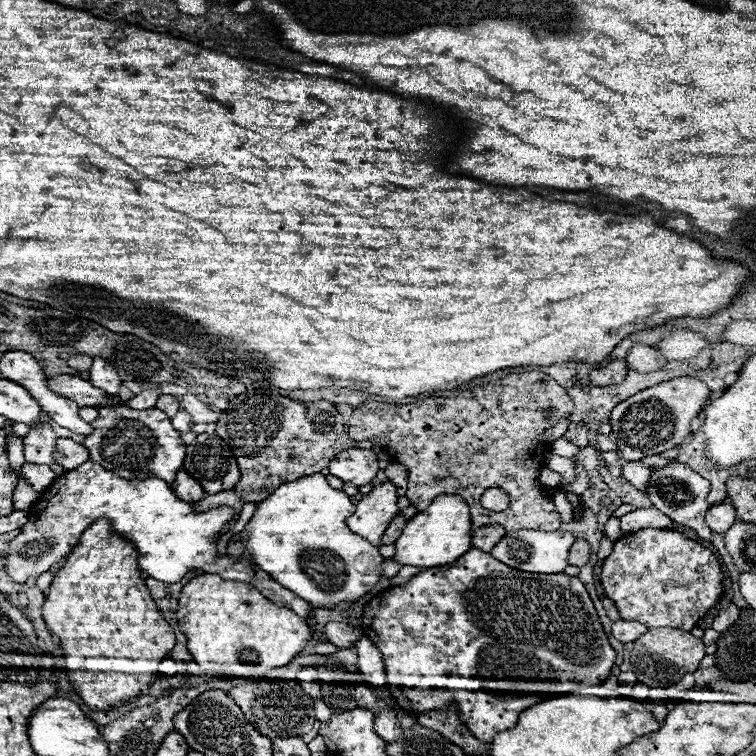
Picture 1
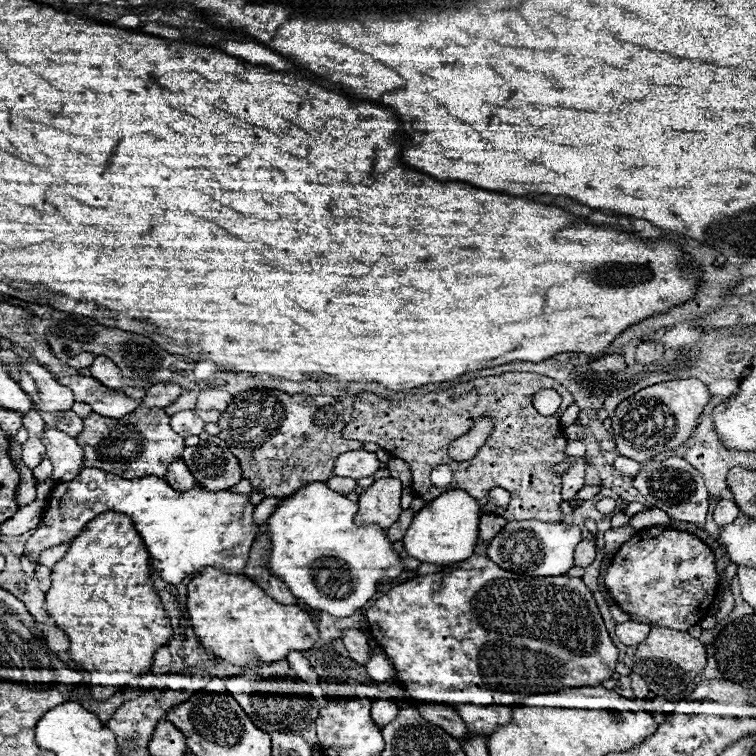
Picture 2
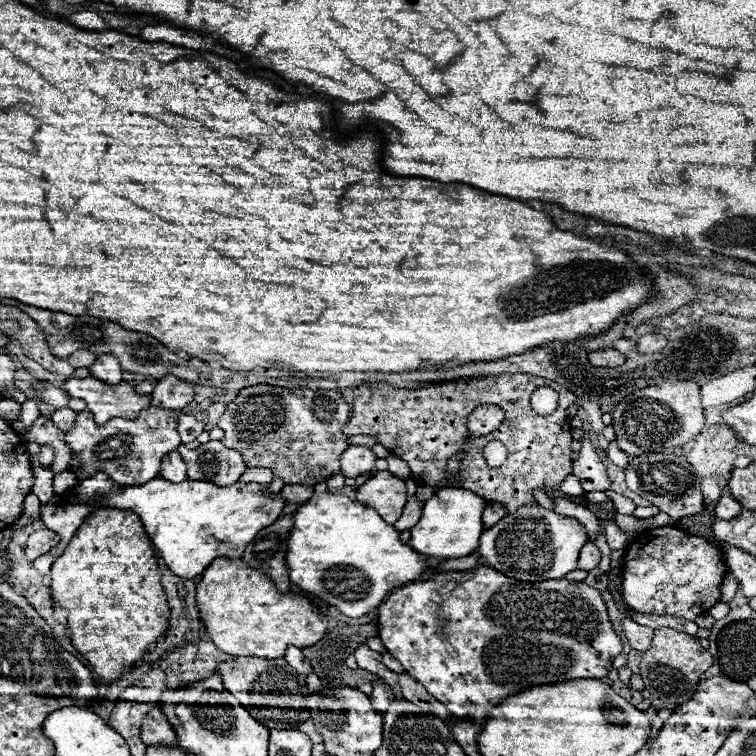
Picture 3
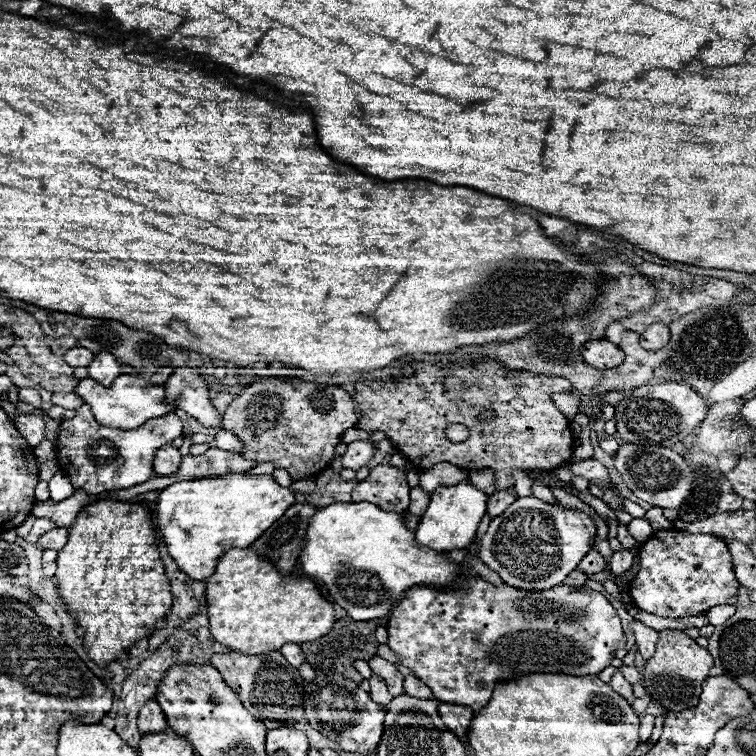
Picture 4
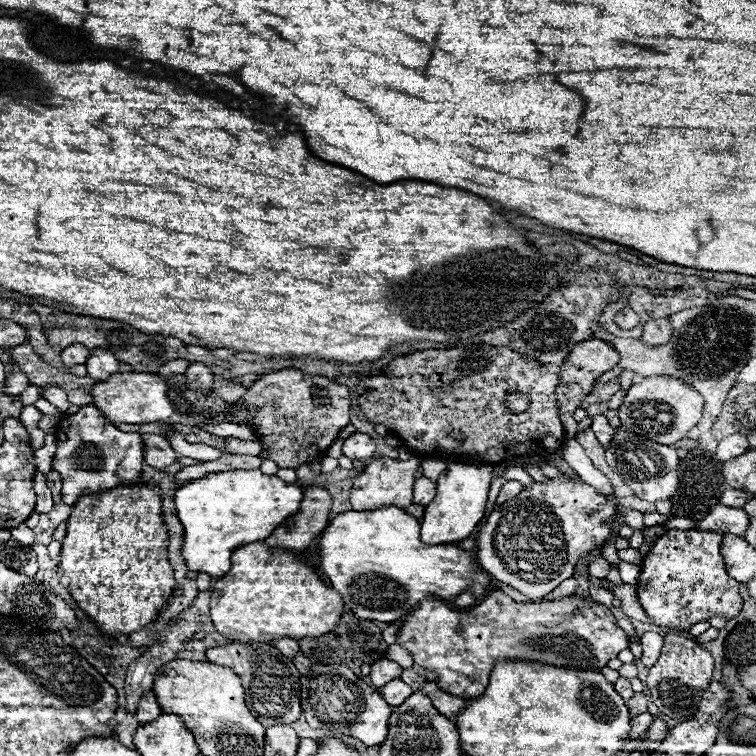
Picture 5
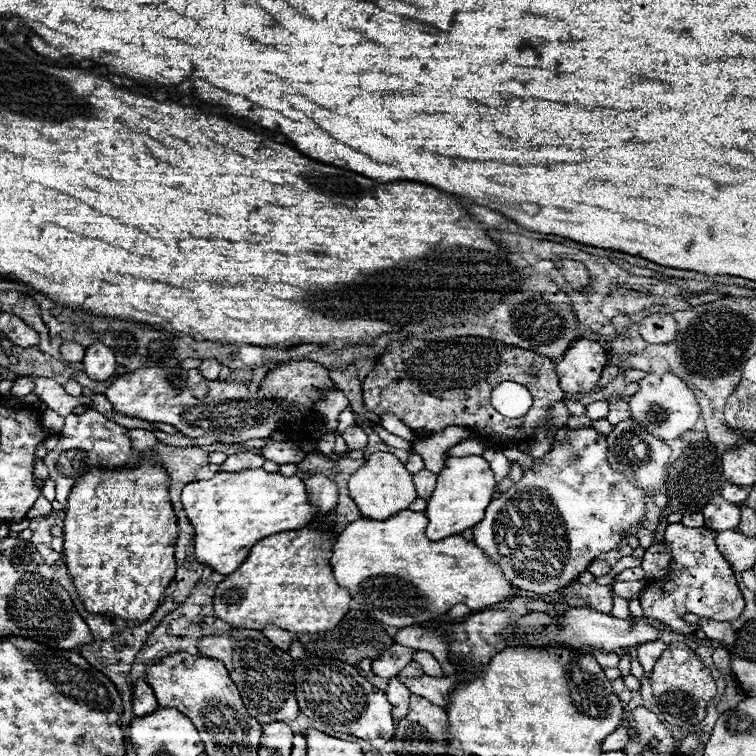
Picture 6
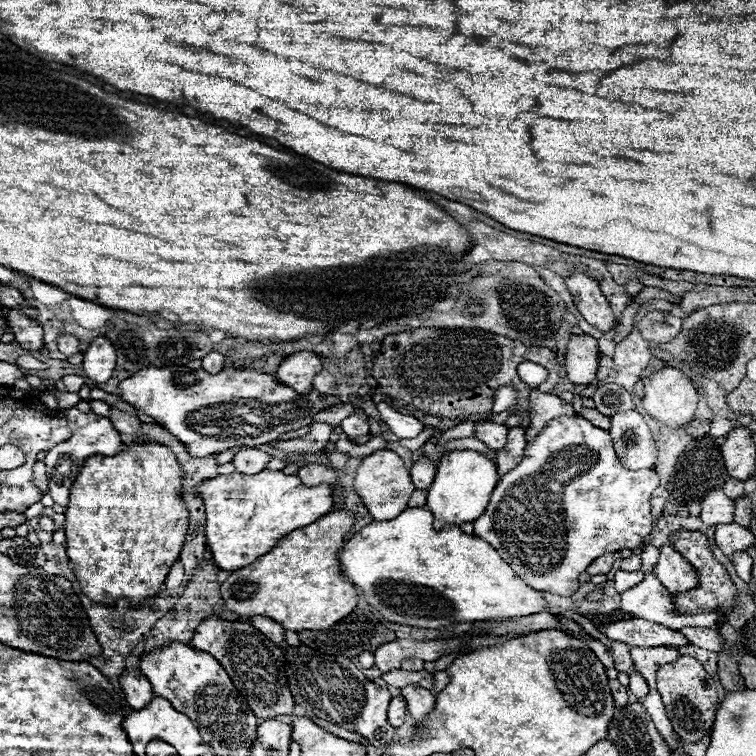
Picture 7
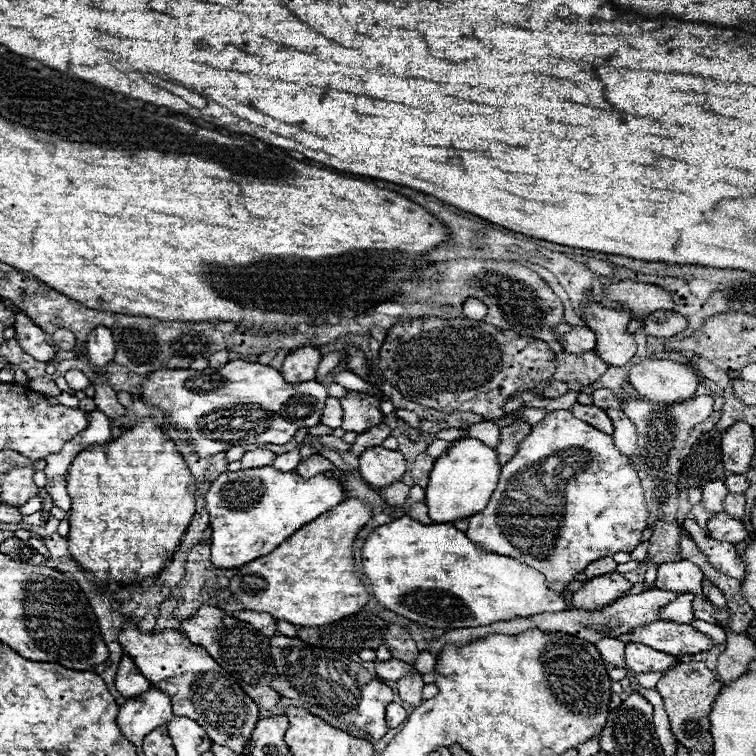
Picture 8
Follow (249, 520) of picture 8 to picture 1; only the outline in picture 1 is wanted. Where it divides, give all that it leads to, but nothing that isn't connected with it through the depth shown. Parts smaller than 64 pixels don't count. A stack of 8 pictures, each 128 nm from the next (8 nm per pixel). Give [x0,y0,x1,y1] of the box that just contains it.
[4,460,254,584]

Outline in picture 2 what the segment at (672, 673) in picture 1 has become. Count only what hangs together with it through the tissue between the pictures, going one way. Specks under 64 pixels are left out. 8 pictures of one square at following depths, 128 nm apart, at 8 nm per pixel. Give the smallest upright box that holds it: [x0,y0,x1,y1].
[632,626,706,696]

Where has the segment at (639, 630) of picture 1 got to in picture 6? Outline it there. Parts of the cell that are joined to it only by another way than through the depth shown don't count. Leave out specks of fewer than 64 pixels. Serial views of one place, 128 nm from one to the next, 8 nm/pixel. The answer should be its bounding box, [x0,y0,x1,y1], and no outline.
[638,640,668,676]

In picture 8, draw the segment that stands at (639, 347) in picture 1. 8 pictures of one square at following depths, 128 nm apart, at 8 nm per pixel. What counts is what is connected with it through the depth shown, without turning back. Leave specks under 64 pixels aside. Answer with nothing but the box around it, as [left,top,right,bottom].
[644,310,686,338]

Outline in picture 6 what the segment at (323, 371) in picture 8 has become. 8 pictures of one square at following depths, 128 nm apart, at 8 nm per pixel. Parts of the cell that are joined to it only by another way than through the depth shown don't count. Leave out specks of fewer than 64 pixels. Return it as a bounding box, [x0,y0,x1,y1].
[258,390,348,464]

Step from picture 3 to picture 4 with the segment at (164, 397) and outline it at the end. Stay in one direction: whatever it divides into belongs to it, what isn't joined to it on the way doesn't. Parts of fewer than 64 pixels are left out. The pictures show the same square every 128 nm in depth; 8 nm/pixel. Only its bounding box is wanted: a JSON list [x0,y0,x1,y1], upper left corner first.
[164,368,222,428]

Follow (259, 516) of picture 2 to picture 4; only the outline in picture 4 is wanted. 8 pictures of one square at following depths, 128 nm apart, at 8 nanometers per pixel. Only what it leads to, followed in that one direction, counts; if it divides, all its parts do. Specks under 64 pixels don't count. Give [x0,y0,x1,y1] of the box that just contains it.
[290,478,316,494]

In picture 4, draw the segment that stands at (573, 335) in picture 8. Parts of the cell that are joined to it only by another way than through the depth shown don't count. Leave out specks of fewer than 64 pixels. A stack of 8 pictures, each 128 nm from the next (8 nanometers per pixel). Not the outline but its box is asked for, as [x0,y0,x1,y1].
[552,340,624,422]

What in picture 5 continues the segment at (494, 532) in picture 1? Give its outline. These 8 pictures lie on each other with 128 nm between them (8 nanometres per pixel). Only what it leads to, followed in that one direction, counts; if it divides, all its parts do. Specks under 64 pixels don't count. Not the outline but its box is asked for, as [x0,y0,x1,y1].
[496,480,522,506]

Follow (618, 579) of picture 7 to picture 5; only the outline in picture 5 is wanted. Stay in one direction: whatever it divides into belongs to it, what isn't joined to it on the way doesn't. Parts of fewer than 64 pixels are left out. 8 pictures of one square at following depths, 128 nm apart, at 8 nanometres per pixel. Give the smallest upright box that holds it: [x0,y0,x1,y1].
[618,562,640,584]

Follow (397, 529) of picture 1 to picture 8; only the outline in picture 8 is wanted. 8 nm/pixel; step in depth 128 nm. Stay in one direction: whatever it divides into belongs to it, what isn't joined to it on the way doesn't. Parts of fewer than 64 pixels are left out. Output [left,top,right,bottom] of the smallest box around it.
[412,454,434,488]

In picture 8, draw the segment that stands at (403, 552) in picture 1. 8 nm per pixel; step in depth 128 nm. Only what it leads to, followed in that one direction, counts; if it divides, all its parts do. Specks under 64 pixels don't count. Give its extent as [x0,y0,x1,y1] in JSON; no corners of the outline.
[426,438,500,522]

